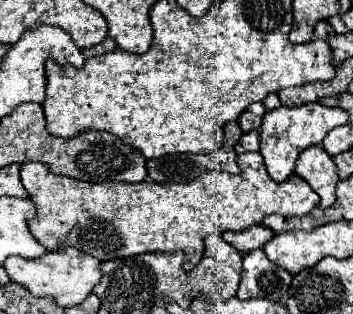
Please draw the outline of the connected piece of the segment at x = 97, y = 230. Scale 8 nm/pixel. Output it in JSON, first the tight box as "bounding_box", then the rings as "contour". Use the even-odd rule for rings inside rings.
{"bounding_box":[20,152,320,270],"contour":[[[244,152],[238,154],[240,174],[214,170],[186,184],[94,184],[56,176],[46,164],[36,162],[24,164],[20,178],[38,210],[30,230],[48,250],[74,246],[102,262],[144,252],[184,252],[184,270],[192,270],[204,254],[206,236],[246,230],[260,224],[268,214],[304,216],[318,206],[320,196],[300,176],[294,174],[284,182],[274,182],[260,160],[260,152]]]}

